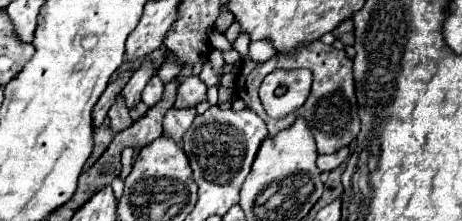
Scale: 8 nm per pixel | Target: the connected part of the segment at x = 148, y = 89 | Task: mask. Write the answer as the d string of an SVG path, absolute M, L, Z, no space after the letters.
M152 75L152 79L148 81L148 85L146 85L144 91L142 91L142 101L144 101L148 107L156 105L156 103L160 101L160 97L162 97L162 91L164 91L162 79L160 79L158 75Z

